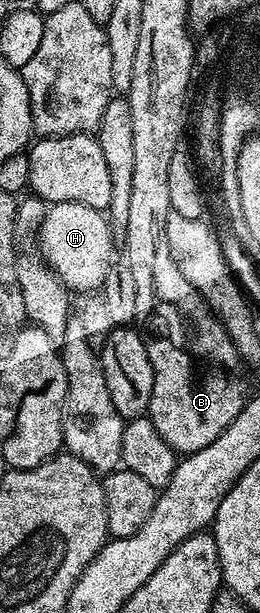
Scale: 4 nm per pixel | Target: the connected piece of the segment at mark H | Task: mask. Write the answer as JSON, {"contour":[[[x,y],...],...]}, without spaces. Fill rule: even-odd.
{"contour":[[[55,203],[47,208],[40,232],[46,250],[44,258],[71,292],[101,292],[108,269],[116,263],[113,233],[112,224],[103,212],[79,203]]]}

